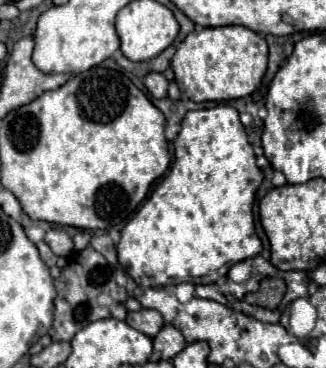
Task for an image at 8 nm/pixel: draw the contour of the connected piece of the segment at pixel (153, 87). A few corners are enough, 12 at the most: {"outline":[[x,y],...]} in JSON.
{"outline":[[162,73],[144,77],[146,89],[156,97],[166,97],[168,81]]}

